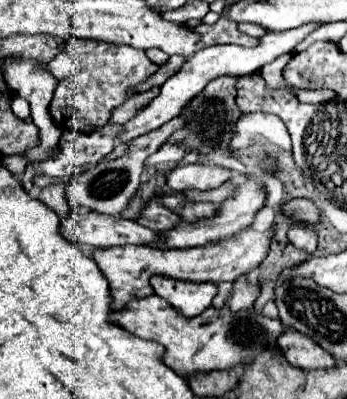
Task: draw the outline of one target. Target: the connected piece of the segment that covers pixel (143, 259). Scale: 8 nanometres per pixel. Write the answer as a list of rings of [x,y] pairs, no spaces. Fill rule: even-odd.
[[[243,230],[243,234],[233,236],[229,240],[195,246],[195,248],[181,248],[181,250],[159,250],[149,246],[119,246],[119,248],[97,248],[93,252],[93,260],[109,280],[109,290],[113,294],[113,308],[119,312],[129,302],[137,298],[145,298],[153,294],[149,284],[151,274],[165,274],[171,278],[185,278],[191,282],[221,282],[221,280],[237,280],[243,274],[253,272],[267,256],[271,242],[271,232],[257,232],[257,230]]]

